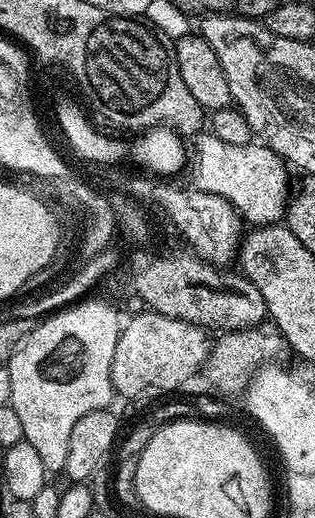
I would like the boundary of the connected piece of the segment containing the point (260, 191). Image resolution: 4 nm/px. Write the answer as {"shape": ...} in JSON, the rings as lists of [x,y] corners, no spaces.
{"shape":[[[211,132],[195,135],[196,167],[192,170],[195,189],[222,196],[240,213],[245,223],[256,226],[276,224],[286,214],[284,169],[286,163],[279,154],[263,144],[226,144]]]}

